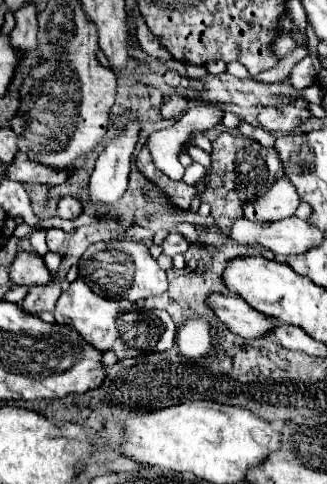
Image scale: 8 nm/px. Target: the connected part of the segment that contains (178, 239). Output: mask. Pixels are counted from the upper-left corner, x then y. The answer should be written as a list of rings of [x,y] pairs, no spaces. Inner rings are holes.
[[[169,234],[161,246],[163,246],[165,254],[175,256],[175,254],[185,254],[187,248],[189,248],[189,244],[191,242],[183,234]]]

